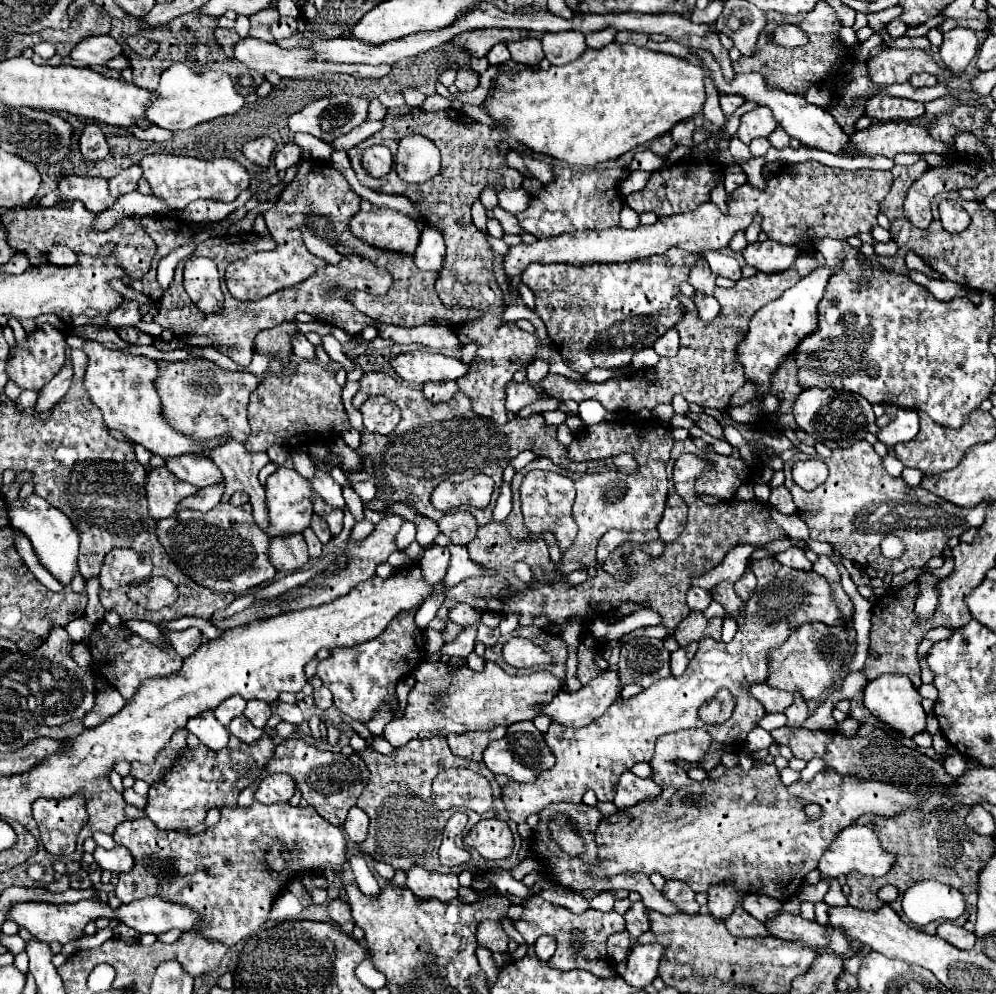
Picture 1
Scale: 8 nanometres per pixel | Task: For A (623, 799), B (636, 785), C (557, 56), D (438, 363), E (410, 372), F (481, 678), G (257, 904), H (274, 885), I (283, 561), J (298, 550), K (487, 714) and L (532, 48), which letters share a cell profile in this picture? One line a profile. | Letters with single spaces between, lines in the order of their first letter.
A B
C
D E
F K
G H
I J
L

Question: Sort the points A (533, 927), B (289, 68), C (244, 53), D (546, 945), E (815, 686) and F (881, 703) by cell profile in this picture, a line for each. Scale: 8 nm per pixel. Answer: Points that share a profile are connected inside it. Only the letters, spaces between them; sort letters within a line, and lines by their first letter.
A
B C
D
E
F

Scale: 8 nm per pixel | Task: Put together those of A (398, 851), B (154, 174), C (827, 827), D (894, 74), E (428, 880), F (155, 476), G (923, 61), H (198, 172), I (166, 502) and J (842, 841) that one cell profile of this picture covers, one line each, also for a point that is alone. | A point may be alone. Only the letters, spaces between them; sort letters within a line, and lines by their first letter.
A
B H
C
D G
E
F I
J

